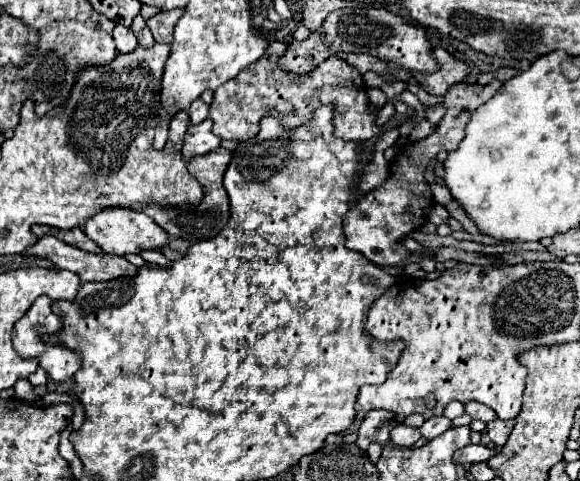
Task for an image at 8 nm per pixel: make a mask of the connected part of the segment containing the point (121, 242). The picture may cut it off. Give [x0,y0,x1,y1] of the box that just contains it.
[84,207,168,257]

